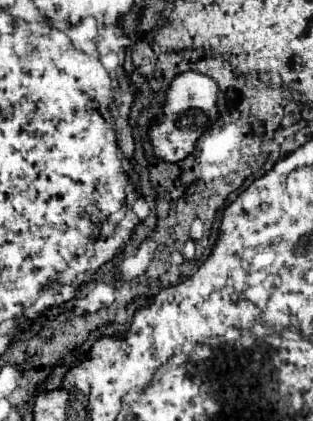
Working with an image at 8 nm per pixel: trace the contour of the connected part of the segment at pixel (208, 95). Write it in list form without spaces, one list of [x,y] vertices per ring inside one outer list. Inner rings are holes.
[[[184,72],[176,76],[166,96],[164,114],[160,116],[156,126],[150,128],[154,154],[166,162],[180,162],[186,156],[190,156],[196,148],[198,138],[214,124],[214,120],[218,120],[220,116],[218,100],[220,86],[210,76],[204,76],[200,72]]]

